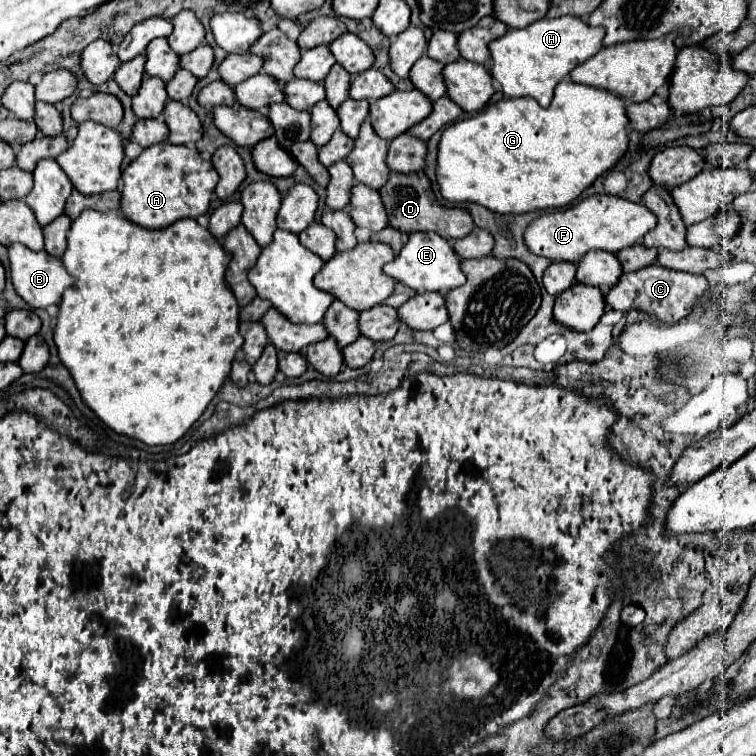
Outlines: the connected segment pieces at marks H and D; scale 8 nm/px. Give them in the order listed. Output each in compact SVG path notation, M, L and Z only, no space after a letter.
M573 15L557 19L545 17L523 29L509 29L489 45L493 59L491 75L505 97L533 97L541 107L547 107L553 99L555 85L563 81L573 67L593 57L603 47L603 37L603 27L591 27Z
M391 171L389 181L379 191L381 191L381 199L389 211L389 225L399 229L399 231L405 231L405 233L435 231L447 239L461 239L475 229L473 217L467 209L445 207L429 195L431 185L429 185L429 179L423 171L421 173L409 173L409 175Z

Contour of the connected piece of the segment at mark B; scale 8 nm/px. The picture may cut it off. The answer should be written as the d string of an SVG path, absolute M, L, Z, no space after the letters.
M13 243L9 247L9 261L11 261L11 281L15 285L15 291L35 309L61 303L63 291L75 283L73 275L67 273L59 257L47 255L47 251L31 251L23 243Z

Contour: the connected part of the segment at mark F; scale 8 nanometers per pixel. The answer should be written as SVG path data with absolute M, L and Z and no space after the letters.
M603 193L603 195L591 195L569 209L541 215L527 227L525 243L535 255L547 257L551 261L577 263L579 259L583 259L587 251L593 249L605 249L617 253L625 247L641 243L645 233L649 233L655 225L657 217L643 203L633 203L629 199Z

